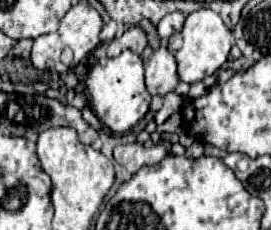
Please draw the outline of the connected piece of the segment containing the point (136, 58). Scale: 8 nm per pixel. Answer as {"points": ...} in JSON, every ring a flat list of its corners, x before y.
{"points":[[125,50,117,58,99,58,99,62,89,70,85,80,85,92,89,96,89,110,97,120,115,134,125,134,131,130,147,112,151,104,151,94,143,82,143,62,141,56]]}

